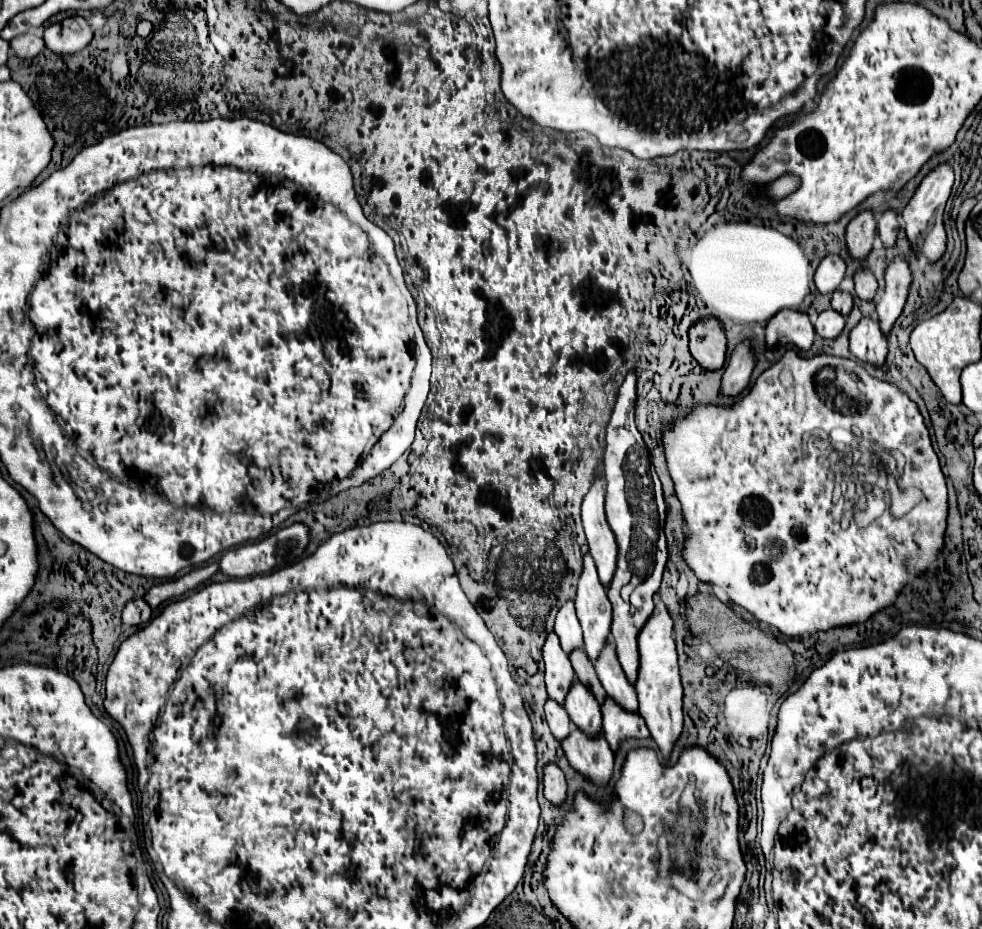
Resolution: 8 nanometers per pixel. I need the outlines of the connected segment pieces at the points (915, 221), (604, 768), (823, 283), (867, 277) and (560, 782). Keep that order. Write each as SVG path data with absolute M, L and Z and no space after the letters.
M948 161L938 163L938 167L934 167L924 179L922 183L916 187L912 199L908 201L908 205L902 211L902 219L904 219L904 229L906 235L914 247L914 251L922 251L930 261L938 261L946 249L946 231L944 231L944 207L946 201L950 197L950 189L954 183L954 173Z
M578 727L562 741L562 749L570 761L570 765L596 783L606 783L612 777L614 753L608 747L604 735L590 737Z
M826 255L822 259L822 263L818 265L816 269L816 275L814 275L814 283L818 287L820 293L834 293L840 285L840 281L844 279L844 273L846 273L846 263L840 255Z
M858 269L854 273L854 289L856 289L856 295L860 299L868 299L872 301L876 297L876 289L878 289L878 283L874 279L874 275L868 271L868 269Z
M546 763L542 771L544 771L544 797L554 805L564 803L566 779L564 779L564 773L560 771L560 767L554 763L550 763L550 765Z

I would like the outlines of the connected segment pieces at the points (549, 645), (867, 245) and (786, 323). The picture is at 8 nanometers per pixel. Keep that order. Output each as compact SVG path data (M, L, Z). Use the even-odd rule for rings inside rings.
M548 633L544 647L542 647L544 663L546 663L546 689L548 697L556 699L560 705L564 703L564 697L568 693L568 687L576 679L574 669L570 665L568 655L562 651L560 641L556 633Z
M870 209L860 211L846 227L846 243L848 243L850 255L856 259L864 259L872 249L874 233L876 233L874 213Z
M782 309L772 317L772 321L766 327L766 343L768 345L796 345L796 349L808 351L812 347L812 341L816 337L814 325L810 323L810 317L802 311L794 309Z

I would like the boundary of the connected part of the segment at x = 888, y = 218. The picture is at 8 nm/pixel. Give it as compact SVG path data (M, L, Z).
M886 209L880 217L878 217L878 235L882 239L882 243L886 247L892 247L896 241L900 229L900 221L898 221L898 211L896 209Z

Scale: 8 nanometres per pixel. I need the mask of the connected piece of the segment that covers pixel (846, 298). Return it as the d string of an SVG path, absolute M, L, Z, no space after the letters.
M838 289L838 291L832 295L832 309L840 311L842 315L848 315L848 313L852 311L852 293Z

